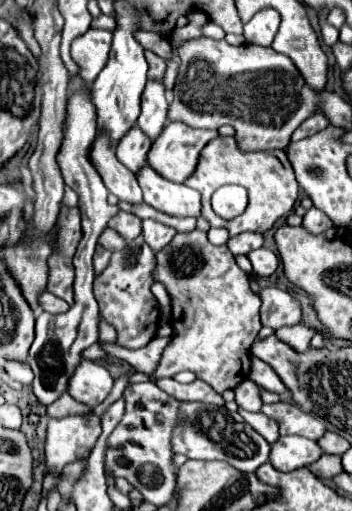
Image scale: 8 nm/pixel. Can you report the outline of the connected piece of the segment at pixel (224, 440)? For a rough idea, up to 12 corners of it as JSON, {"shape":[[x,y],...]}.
{"shape":[[180,402],[172,452],[224,460],[240,472],[270,444],[238,412]]}

